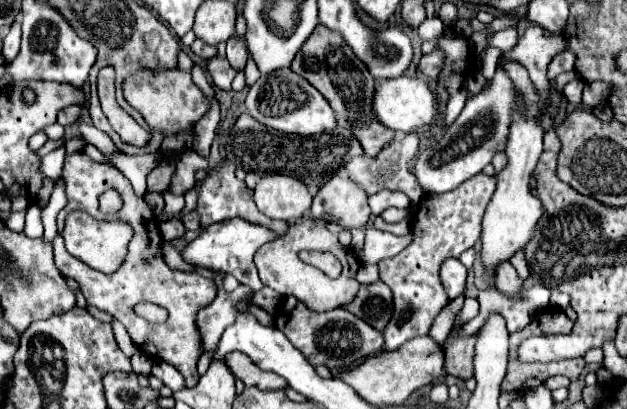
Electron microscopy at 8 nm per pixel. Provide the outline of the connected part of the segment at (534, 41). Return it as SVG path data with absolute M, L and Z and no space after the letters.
M528 26L526 32L522 34L520 42L512 52L508 52L508 58L518 60L528 68L530 80L534 82L538 94L540 94L540 108L548 106L548 96L550 96L550 82L546 78L546 68L550 60L558 54L564 52L566 44L564 38L560 36L544 36L540 26Z

